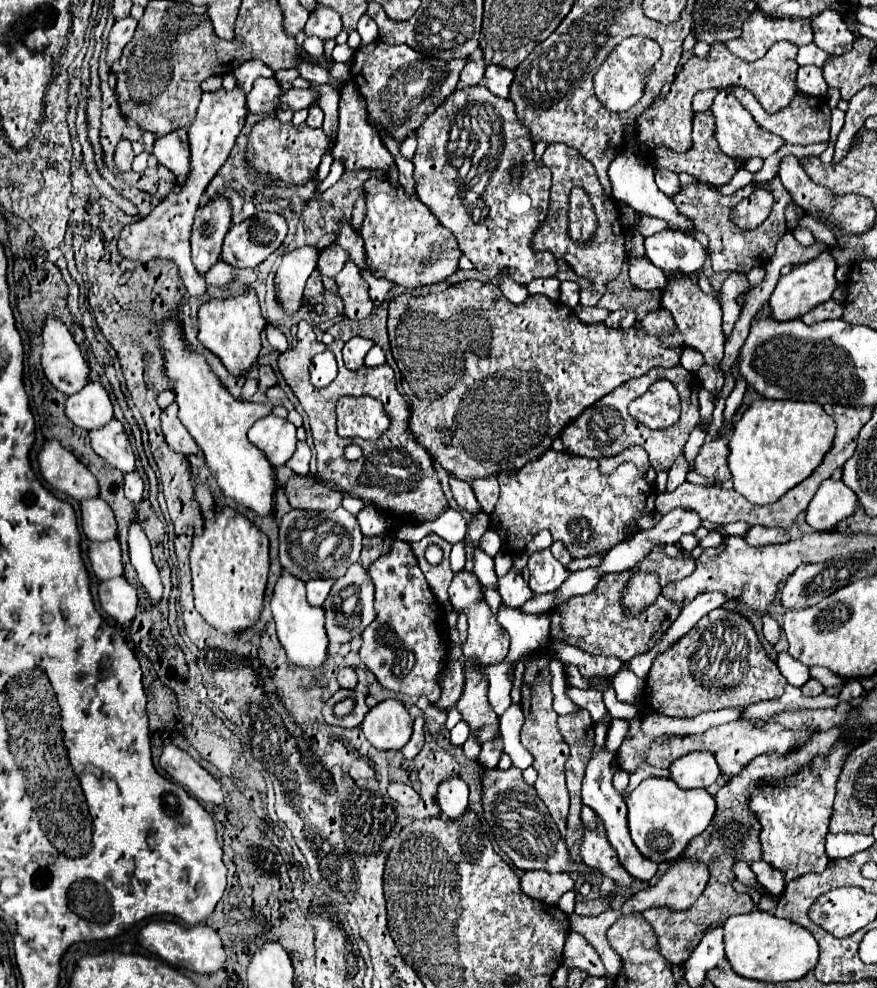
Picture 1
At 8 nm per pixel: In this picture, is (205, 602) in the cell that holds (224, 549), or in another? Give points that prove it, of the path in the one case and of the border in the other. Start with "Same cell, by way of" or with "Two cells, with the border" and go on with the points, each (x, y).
Same cell, by way of (207, 578)

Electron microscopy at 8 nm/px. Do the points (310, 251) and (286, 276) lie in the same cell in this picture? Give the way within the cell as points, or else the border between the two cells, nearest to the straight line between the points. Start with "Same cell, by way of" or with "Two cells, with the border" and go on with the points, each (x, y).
Same cell, by way of (298, 265)

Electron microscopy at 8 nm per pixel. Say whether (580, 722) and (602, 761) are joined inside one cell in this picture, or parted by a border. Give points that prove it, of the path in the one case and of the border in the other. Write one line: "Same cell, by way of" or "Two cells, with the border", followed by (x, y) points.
Two cells, with the border (583, 805), (581, 797), (581, 787), (585, 776), (586, 764), (590, 759), (591, 749), (594, 747), (595, 734), (593, 723)

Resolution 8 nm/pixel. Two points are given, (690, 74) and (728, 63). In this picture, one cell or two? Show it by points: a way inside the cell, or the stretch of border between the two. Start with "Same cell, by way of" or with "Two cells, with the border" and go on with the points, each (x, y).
Same cell, by way of (708, 70)

